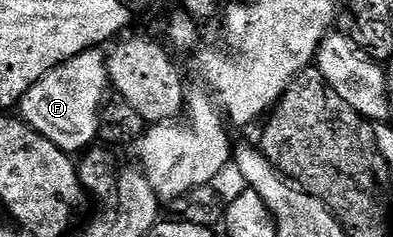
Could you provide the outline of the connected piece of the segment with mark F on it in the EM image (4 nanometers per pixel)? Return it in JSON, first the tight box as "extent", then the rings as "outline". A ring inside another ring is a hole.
{"extent":[18,48,110,154],"outline":[[[90,48],[50,70],[39,82],[30,86],[19,102],[18,116],[62,151],[80,154],[97,143],[101,109],[106,104],[104,95],[107,92],[110,92],[110,83],[105,53],[100,48]]]}

